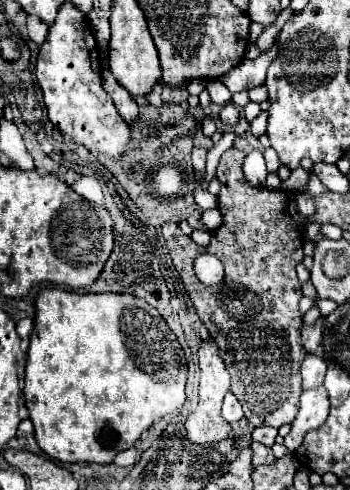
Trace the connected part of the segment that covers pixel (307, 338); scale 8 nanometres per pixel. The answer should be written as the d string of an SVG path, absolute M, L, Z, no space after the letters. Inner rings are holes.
M318 319L316 325L310 325L310 327L304 325L304 327L302 327L302 345L306 347L306 351L324 357L320 337L322 337L322 319Z

